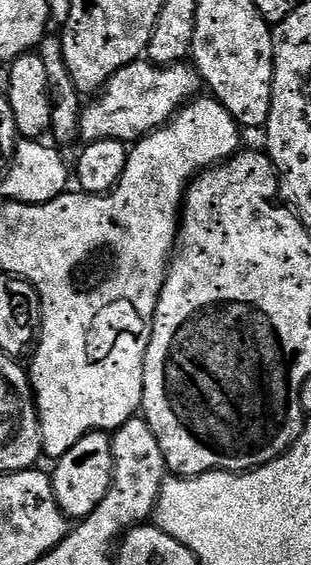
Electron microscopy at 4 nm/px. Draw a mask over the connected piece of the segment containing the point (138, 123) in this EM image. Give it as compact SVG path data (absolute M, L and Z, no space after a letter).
M142 58L123 70L111 74L111 78L93 100L81 109L80 139L124 140L136 142L168 124L186 102L192 101L202 91L203 81L196 67L188 63L164 66Z

